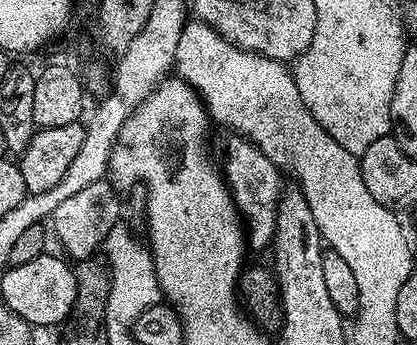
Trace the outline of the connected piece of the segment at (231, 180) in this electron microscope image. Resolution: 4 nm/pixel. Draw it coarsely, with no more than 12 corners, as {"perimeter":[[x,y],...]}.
{"perimeter":[[252,141],[225,144],[248,247],[273,243],[282,173]]}

